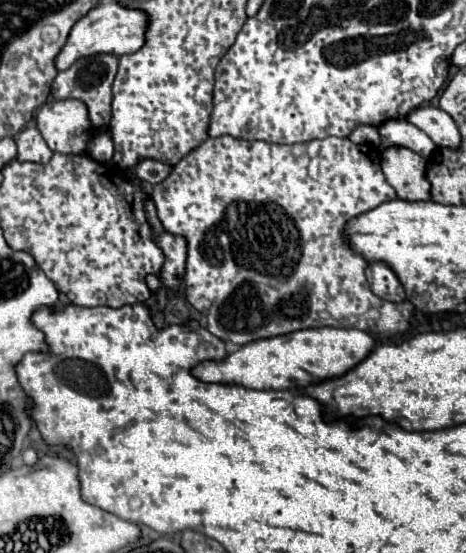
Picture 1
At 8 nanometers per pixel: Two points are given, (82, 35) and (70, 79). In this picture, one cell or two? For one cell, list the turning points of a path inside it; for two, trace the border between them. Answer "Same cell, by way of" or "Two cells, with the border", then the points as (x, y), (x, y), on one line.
Two cells, with the border (59, 72), (69, 69), (78, 59), (81, 59), (82, 57), (89, 57), (97, 54), (109, 53), (112, 55), (117, 55), (119, 58)

